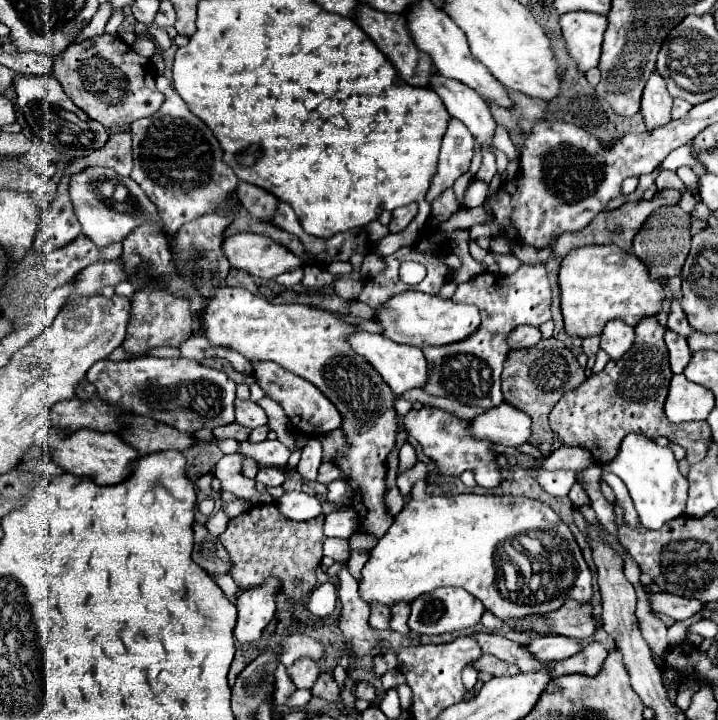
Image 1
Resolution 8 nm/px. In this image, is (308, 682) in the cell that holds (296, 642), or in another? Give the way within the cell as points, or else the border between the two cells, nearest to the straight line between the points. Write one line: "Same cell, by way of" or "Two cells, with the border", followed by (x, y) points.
Two cells, with the border (286, 668), (291, 667), (291, 665), (293, 665), (293, 663), (300, 658), (313, 659), (315, 663), (319, 664)

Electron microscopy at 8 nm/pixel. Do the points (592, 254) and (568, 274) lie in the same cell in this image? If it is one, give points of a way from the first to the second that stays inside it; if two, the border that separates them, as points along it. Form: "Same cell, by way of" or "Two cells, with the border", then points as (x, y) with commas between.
Same cell, by way of (578, 265)

